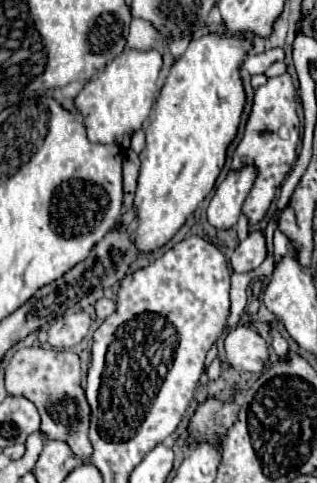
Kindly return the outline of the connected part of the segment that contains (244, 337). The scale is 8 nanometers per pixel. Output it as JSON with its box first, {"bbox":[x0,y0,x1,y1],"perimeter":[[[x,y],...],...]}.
{"bbox":[224,325,268,373],"perimeter":[[[238,325],[226,333],[224,351],[228,365],[236,371],[262,373],[262,369],[268,365],[266,341],[256,329],[246,325]]]}

